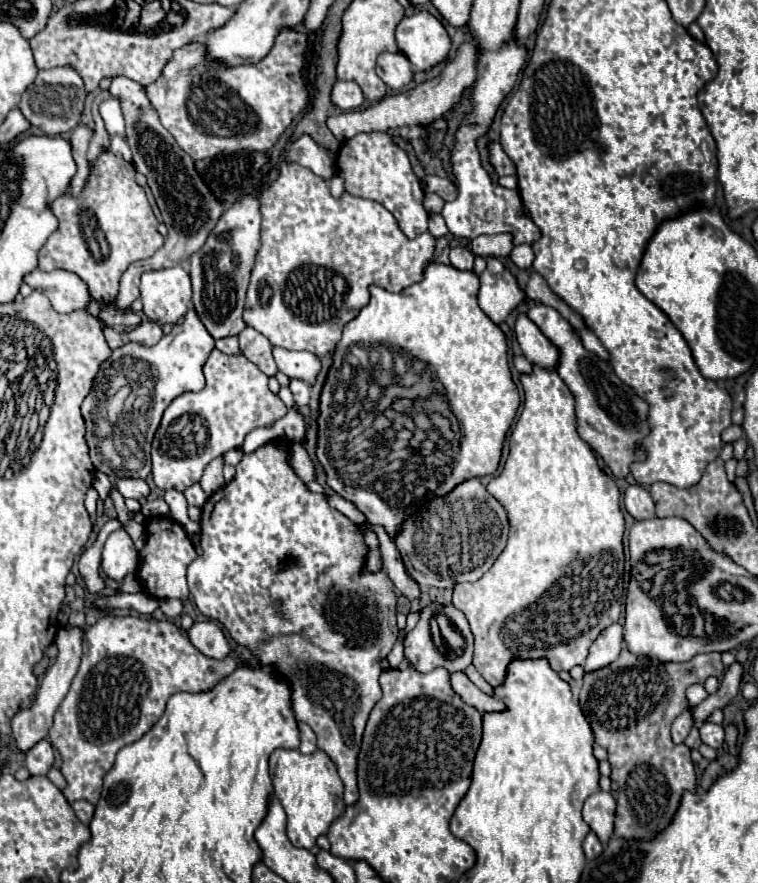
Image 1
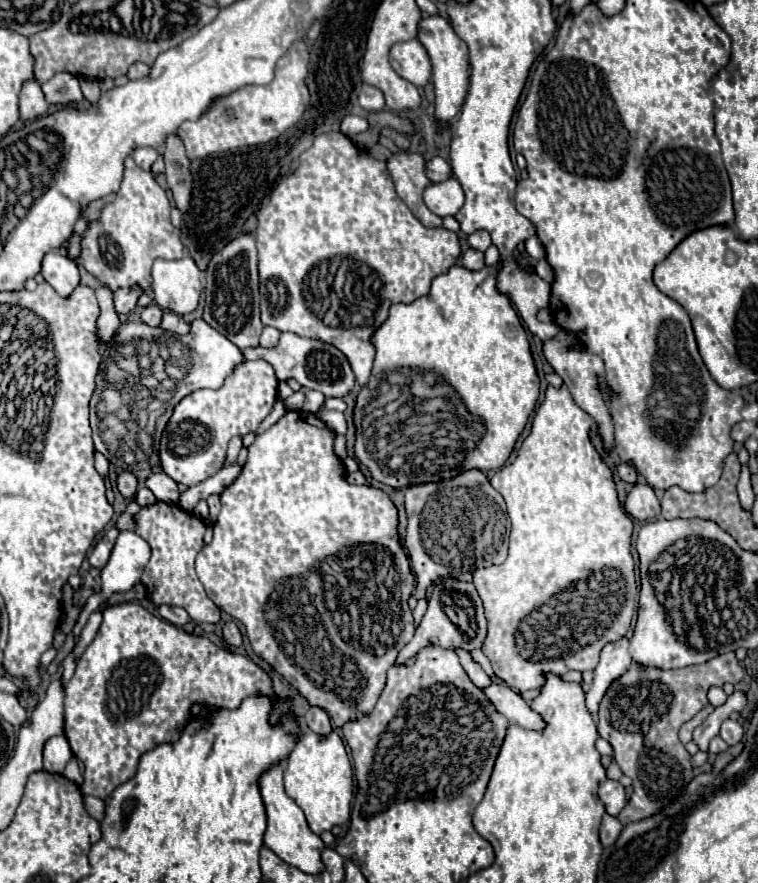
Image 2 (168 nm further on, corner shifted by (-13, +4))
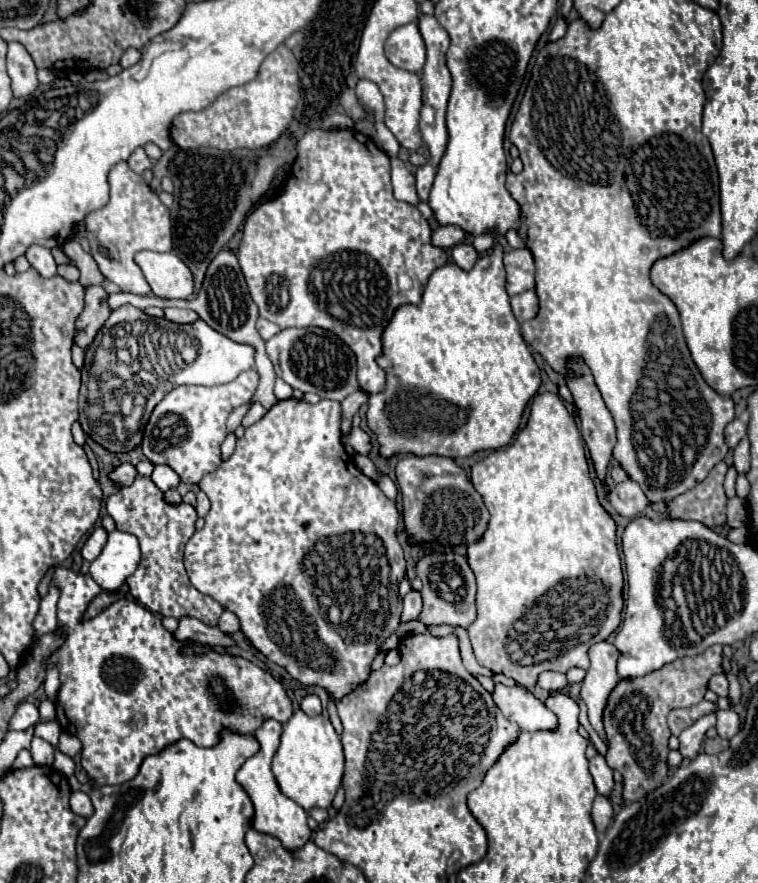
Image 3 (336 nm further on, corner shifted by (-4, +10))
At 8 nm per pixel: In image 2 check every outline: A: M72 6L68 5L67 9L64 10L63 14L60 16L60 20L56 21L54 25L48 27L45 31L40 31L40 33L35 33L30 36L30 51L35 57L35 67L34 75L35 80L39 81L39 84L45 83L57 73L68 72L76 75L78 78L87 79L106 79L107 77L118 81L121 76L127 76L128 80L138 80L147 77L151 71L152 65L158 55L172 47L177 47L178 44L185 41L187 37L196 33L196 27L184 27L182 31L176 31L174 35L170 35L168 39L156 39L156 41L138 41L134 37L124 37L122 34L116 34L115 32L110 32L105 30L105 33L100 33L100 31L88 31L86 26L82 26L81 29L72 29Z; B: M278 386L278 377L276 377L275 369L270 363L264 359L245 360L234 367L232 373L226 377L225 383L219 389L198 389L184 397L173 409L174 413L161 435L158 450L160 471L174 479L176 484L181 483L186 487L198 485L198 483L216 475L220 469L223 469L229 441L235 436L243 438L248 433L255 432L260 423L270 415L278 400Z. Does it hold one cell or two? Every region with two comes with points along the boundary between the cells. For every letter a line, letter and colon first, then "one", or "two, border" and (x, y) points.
A: two, border (150, 68), (144, 62), (134, 62), (127, 69), (127, 75)
B: one

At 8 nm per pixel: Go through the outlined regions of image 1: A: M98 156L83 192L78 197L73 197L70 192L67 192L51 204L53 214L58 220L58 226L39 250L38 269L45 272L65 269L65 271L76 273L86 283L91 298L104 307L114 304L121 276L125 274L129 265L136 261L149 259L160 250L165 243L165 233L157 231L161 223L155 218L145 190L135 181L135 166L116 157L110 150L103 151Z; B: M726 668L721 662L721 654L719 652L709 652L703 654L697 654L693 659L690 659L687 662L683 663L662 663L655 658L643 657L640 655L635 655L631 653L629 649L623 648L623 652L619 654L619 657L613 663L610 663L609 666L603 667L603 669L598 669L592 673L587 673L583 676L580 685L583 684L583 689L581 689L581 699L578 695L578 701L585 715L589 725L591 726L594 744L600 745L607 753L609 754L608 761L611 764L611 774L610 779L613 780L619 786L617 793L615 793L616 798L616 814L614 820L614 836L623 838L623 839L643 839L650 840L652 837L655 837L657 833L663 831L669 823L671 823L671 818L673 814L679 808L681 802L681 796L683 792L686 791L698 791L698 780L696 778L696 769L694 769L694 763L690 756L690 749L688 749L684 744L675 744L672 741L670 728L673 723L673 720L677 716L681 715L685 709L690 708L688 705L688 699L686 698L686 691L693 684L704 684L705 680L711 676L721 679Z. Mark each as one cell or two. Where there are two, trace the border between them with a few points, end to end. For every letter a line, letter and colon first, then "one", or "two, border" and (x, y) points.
A: one
B: one

